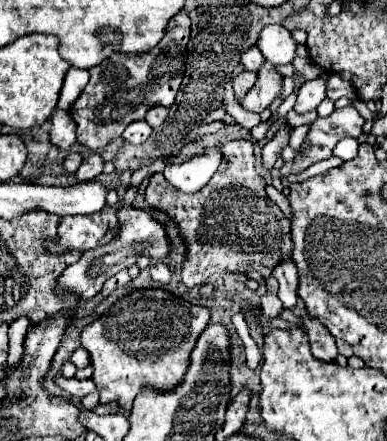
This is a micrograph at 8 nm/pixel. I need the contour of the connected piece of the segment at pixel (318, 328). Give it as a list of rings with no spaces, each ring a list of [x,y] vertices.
[[[305,316],[303,322],[305,322],[305,332],[311,340],[313,356],[319,360],[335,360],[337,358],[337,346],[335,346],[335,338],[327,332],[327,328],[311,316]]]

